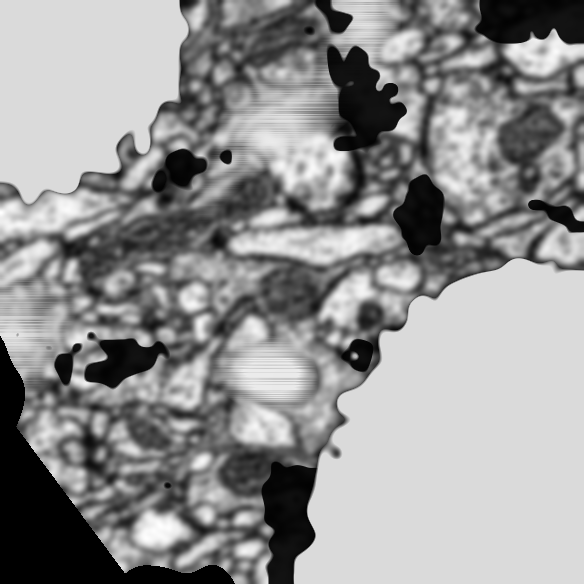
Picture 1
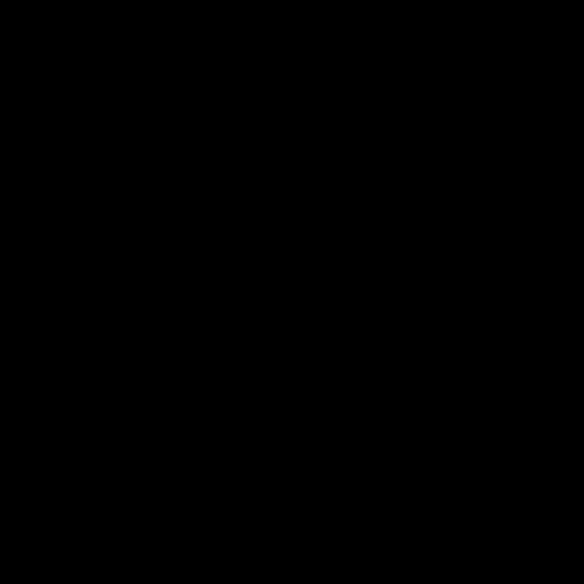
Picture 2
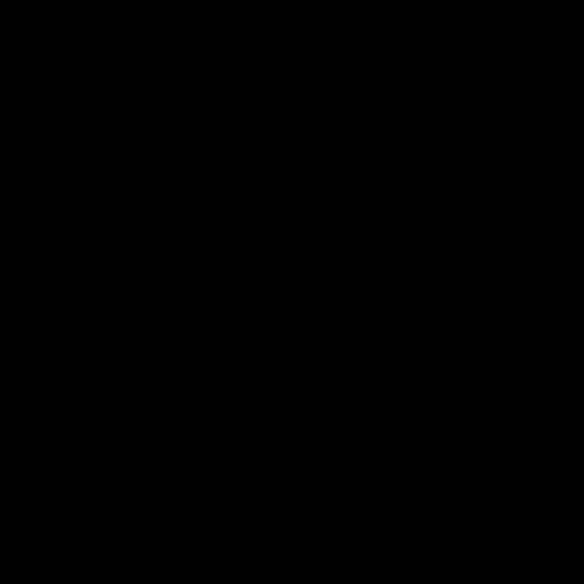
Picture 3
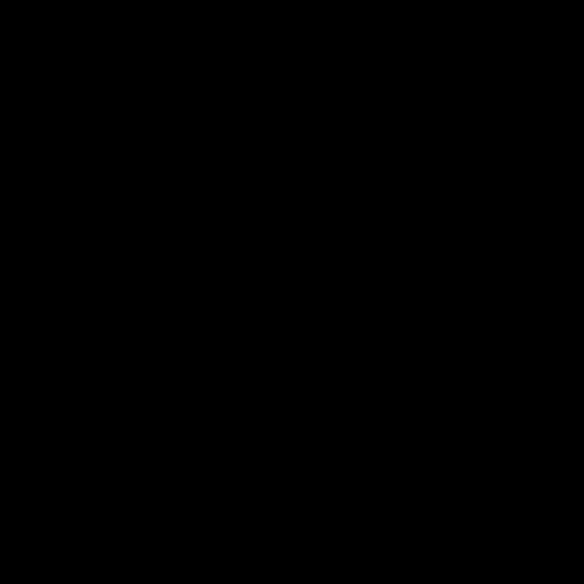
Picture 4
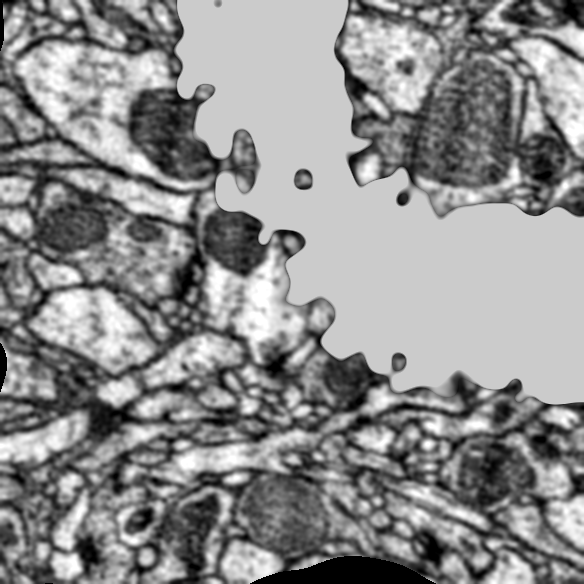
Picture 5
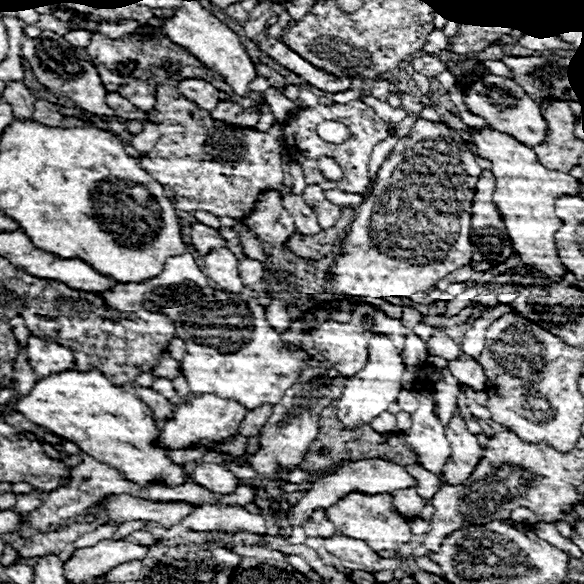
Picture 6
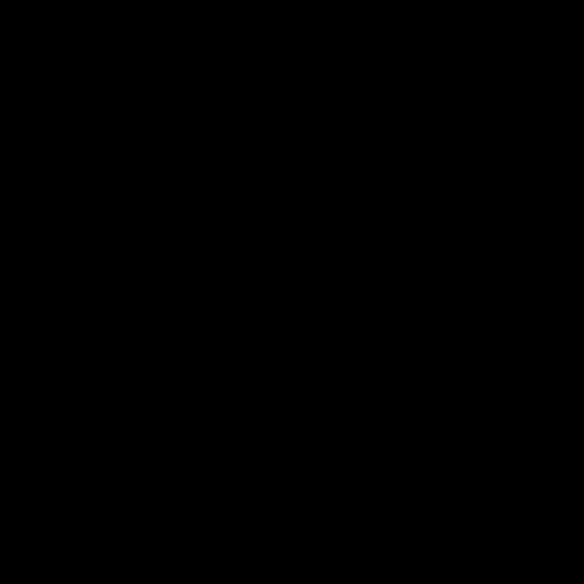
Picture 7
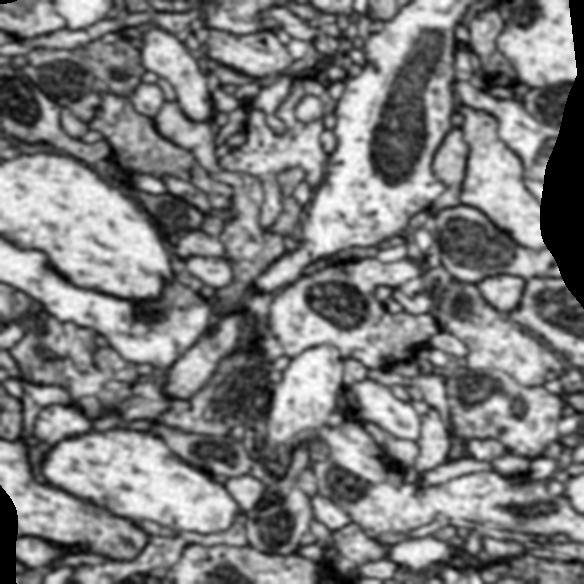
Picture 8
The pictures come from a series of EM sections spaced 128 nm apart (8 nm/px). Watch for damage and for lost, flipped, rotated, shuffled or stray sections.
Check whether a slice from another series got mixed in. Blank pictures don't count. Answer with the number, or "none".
none

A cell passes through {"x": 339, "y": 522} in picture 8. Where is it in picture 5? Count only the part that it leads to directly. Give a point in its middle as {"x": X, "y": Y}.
{"x": 434, "y": 498}

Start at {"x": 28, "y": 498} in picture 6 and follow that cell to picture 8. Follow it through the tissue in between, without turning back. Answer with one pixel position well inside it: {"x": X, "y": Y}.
{"x": 35, "y": 554}

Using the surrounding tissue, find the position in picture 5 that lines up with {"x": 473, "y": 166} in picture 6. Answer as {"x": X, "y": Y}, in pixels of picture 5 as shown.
{"x": 528, "y": 86}

